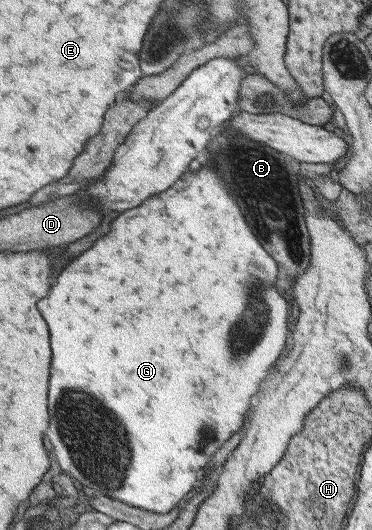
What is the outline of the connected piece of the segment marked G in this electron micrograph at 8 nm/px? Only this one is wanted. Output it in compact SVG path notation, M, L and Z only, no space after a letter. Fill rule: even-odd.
M210 165L196 173L186 173L186 177L170 187L170 191L156 194L142 205L122 212L112 223L112 231L102 237L92 251L88 249L78 257L78 261L72 261L72 265L62 271L60 281L52 287L50 297L38 303L50 325L56 353L50 369L50 429L46 437L54 445L52 453L62 472L79 481L89 493L100 493L132 507L156 513L168 513L182 500L189 498L190 492L202 480L214 454L226 441L243 430L244 419L253 405L250 401L252 395L258 393L262 382L269 376L268 369L277 364L276 361L290 346L290 325L295 325L294 313L290 313L290 301L282 297L280 289L274 289L276 279L276 261L260 245L238 203L226 191L224 181Z

